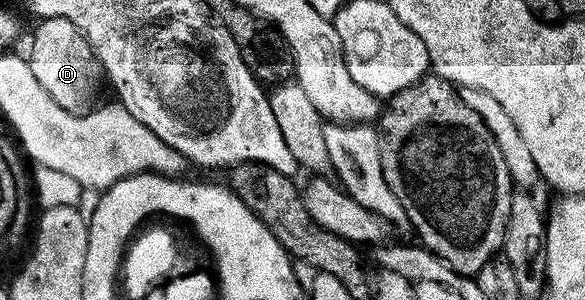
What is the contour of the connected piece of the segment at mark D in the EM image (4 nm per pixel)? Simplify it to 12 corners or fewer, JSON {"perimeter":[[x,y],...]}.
{"perimeter":[[69,19],[38,24],[33,75],[57,107],[96,108],[101,66]]}

